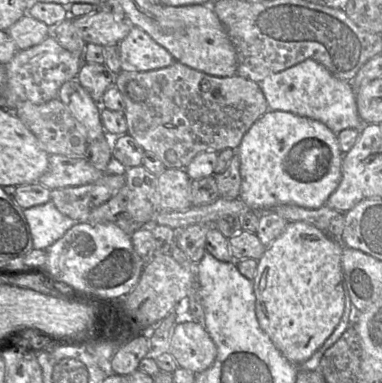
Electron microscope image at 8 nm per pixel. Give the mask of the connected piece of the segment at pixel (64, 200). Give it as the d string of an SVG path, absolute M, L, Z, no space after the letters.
M112 156L107 172L100 179L82 186L51 190L51 201L65 216L77 222L87 222L93 209L107 202L124 186L125 169Z

